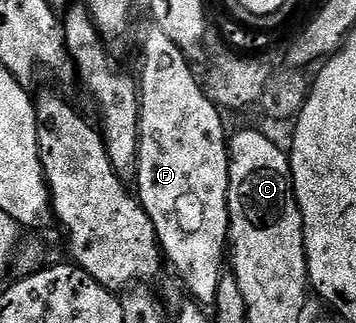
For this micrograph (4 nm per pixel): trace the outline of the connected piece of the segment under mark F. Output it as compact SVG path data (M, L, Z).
M150 27L141 41L141 57L145 62L141 65L141 77L139 73L139 92L141 95L141 122L139 123L139 159L137 160L137 176L135 185L141 188L139 200L151 223L157 232L157 243L161 246L164 260L177 272L179 280L185 284L185 289L190 298L202 307L209 307L217 300L219 279L227 265L227 246L229 244L229 143L227 132L225 133L225 121L222 110L218 109L210 99L208 92L197 82L193 69L189 66L190 58L172 39L159 28Z

